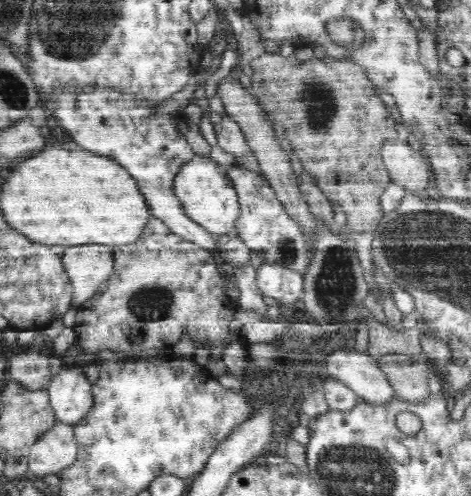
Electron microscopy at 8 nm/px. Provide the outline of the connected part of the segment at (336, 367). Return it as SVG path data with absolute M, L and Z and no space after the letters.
M335 349L328 355L325 370L330 378L340 380L366 402L379 405L395 397L377 358L366 352Z

